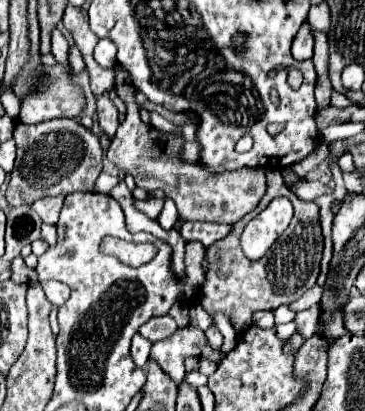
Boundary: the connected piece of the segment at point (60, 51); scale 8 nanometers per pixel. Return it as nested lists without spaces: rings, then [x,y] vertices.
[[[55,28],[53,30],[51,44],[52,44],[51,53],[54,56],[54,58],[57,60],[57,62],[61,63],[66,67],[70,67],[68,61],[69,44],[58,28]]]

